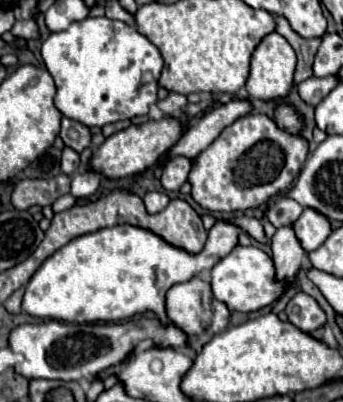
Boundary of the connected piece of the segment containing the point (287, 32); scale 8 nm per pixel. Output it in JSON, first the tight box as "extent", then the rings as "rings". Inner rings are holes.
{"extent":[275,16,319,84],"rings":[[[275,16],[275,24],[277,24],[277,32],[291,44],[291,48],[297,54],[297,68],[295,68],[295,76],[293,76],[293,84],[301,84],[303,80],[313,76],[313,60],[315,60],[315,52],[319,48],[319,38],[311,38],[311,40],[303,40],[293,28],[291,24],[287,24],[287,20],[283,20],[283,16]]]}

